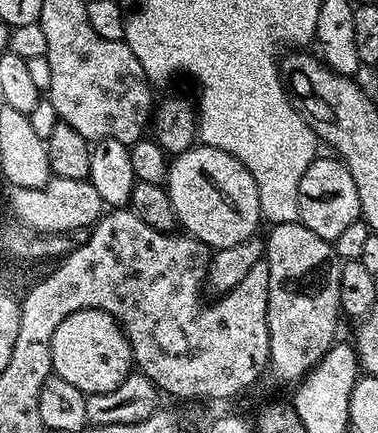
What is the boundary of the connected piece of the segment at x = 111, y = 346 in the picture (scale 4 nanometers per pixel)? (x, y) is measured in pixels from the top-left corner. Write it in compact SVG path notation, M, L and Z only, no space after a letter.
M81 309L60 327L56 327L56 335L52 335L53 372L60 379L68 379L84 394L112 391L112 387L120 387L124 379L132 371L132 354L130 340L111 313L99 309Z

